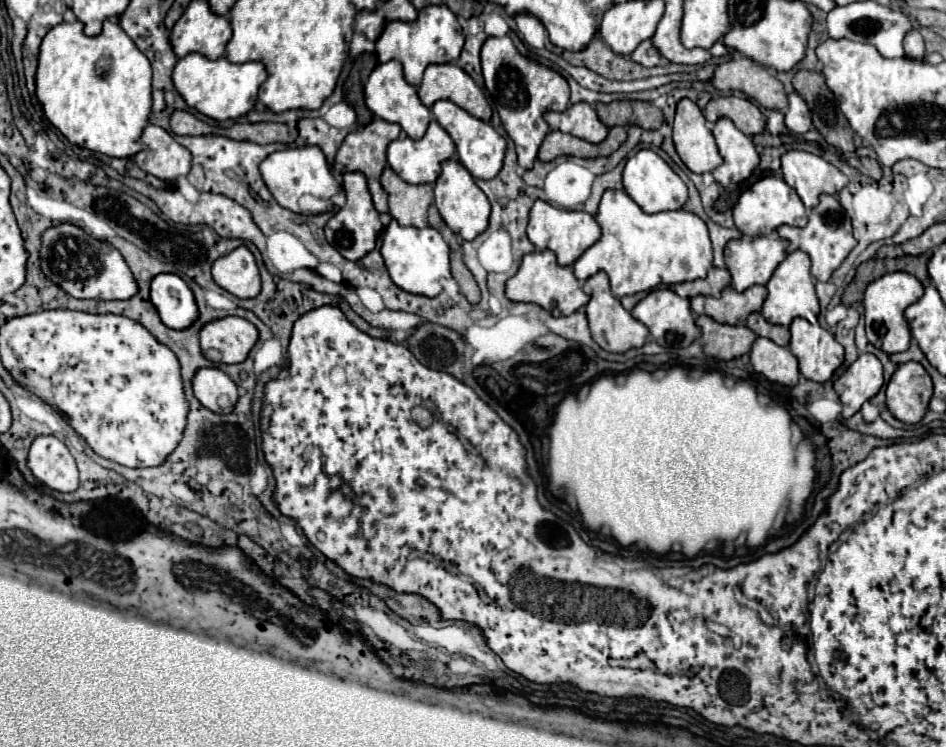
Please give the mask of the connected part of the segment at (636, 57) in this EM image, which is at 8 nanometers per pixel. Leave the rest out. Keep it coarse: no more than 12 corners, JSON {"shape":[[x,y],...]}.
{"shape":[[645,40],[629,58],[641,66],[659,66],[661,54]]}

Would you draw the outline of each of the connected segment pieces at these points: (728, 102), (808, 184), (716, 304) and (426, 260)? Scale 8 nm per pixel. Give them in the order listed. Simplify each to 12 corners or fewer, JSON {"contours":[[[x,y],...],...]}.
{"contours":[[[719,96],[705,106],[715,124],[723,116],[747,136],[763,132],[767,122],[751,100]],[[785,152],[781,170],[807,208],[849,182],[831,162]],[[765,286],[719,298],[691,298],[691,310],[723,324],[745,324],[761,310]],[[391,220],[381,256],[391,280],[433,298],[451,278],[449,246],[431,226]]]}

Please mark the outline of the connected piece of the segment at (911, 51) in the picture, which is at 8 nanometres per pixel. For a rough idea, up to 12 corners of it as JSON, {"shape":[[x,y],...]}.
{"shape":[[917,28],[903,40],[909,58],[921,58],[925,44]]}

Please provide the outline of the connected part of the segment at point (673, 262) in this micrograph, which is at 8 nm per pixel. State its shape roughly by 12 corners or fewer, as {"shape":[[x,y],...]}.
{"shape":[[603,194],[603,234],[573,264],[617,298],[705,278],[707,226]]}

